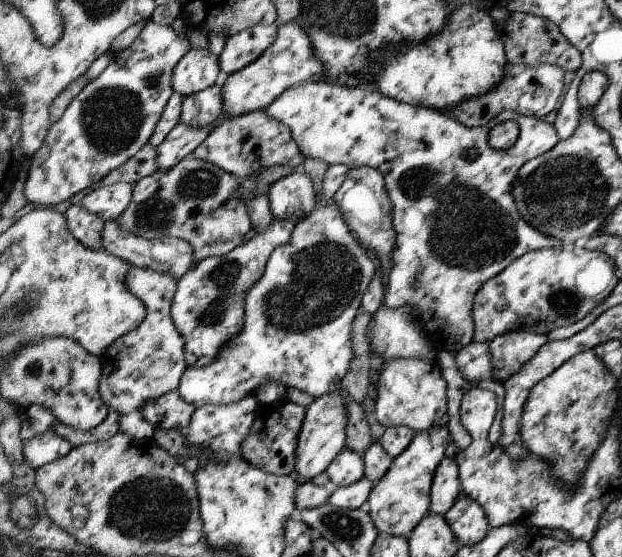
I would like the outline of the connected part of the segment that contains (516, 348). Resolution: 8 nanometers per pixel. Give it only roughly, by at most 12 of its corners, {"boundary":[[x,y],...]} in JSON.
{"boundary":[[512,331],[490,341],[496,382],[517,375],[548,335]]}

